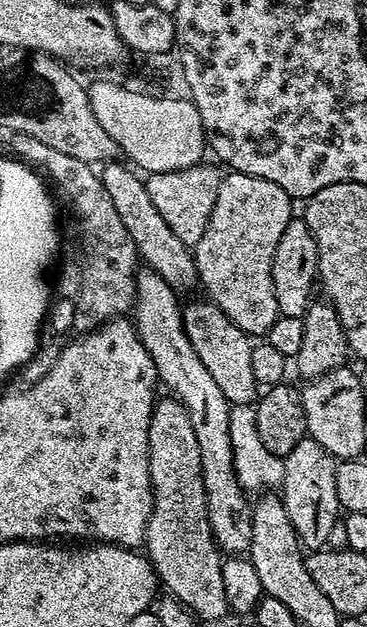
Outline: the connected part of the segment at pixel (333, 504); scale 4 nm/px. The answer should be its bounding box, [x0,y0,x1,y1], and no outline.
[281,437,341,552]

